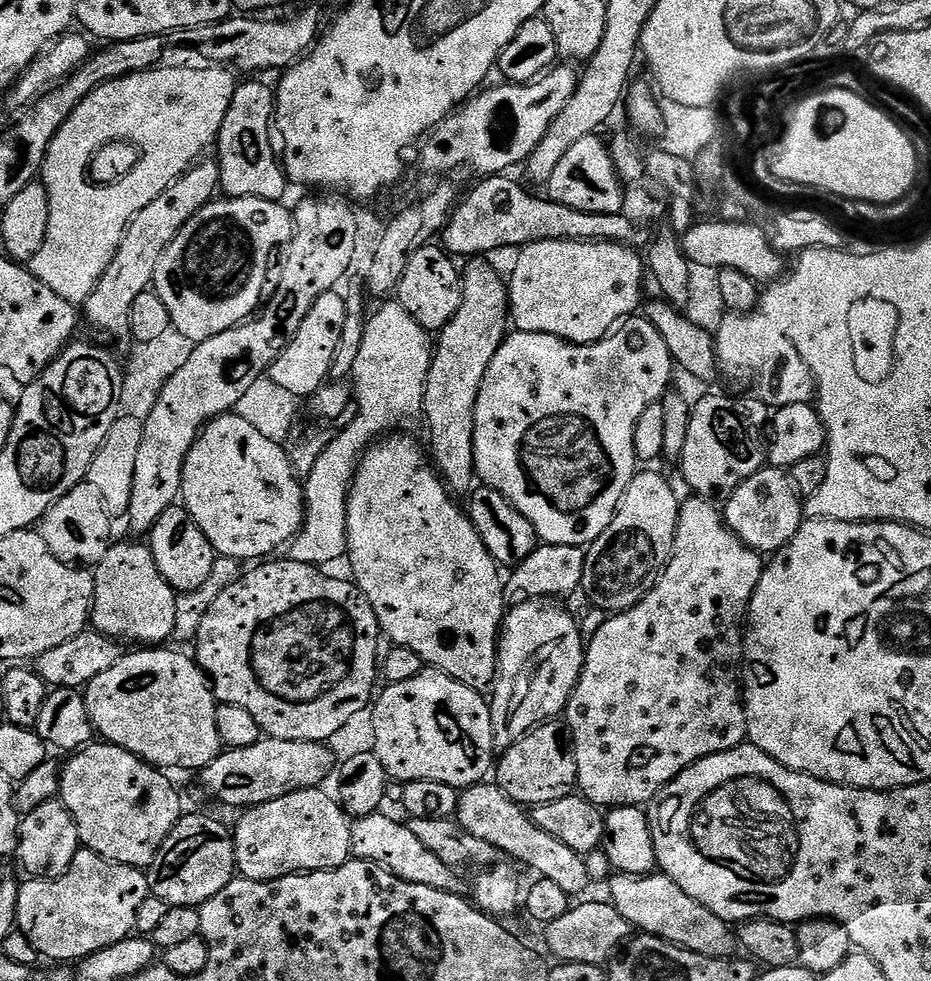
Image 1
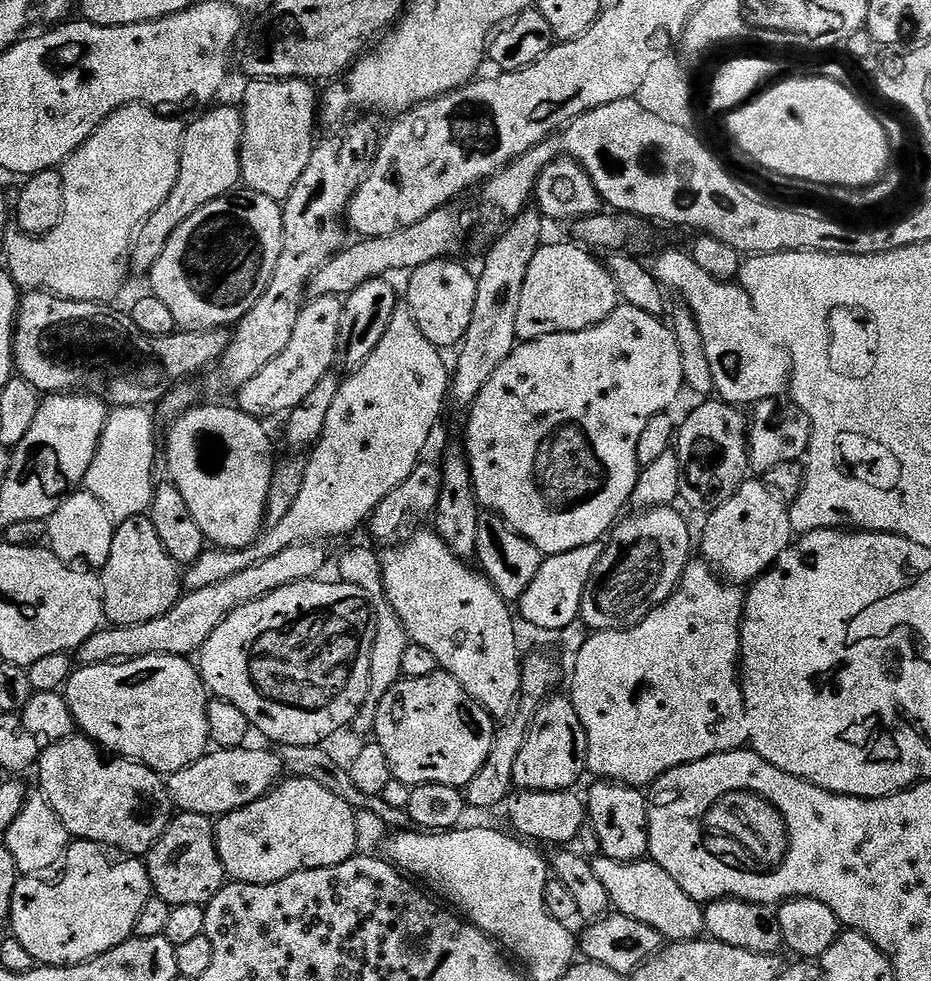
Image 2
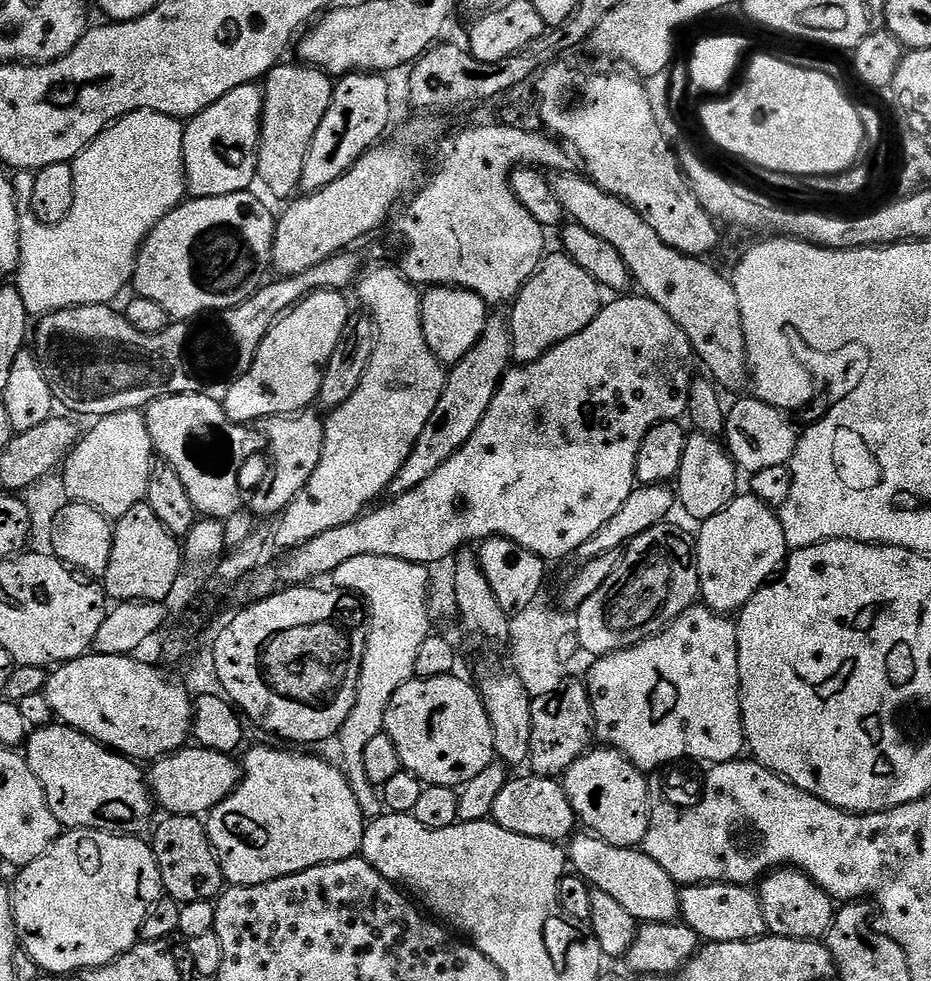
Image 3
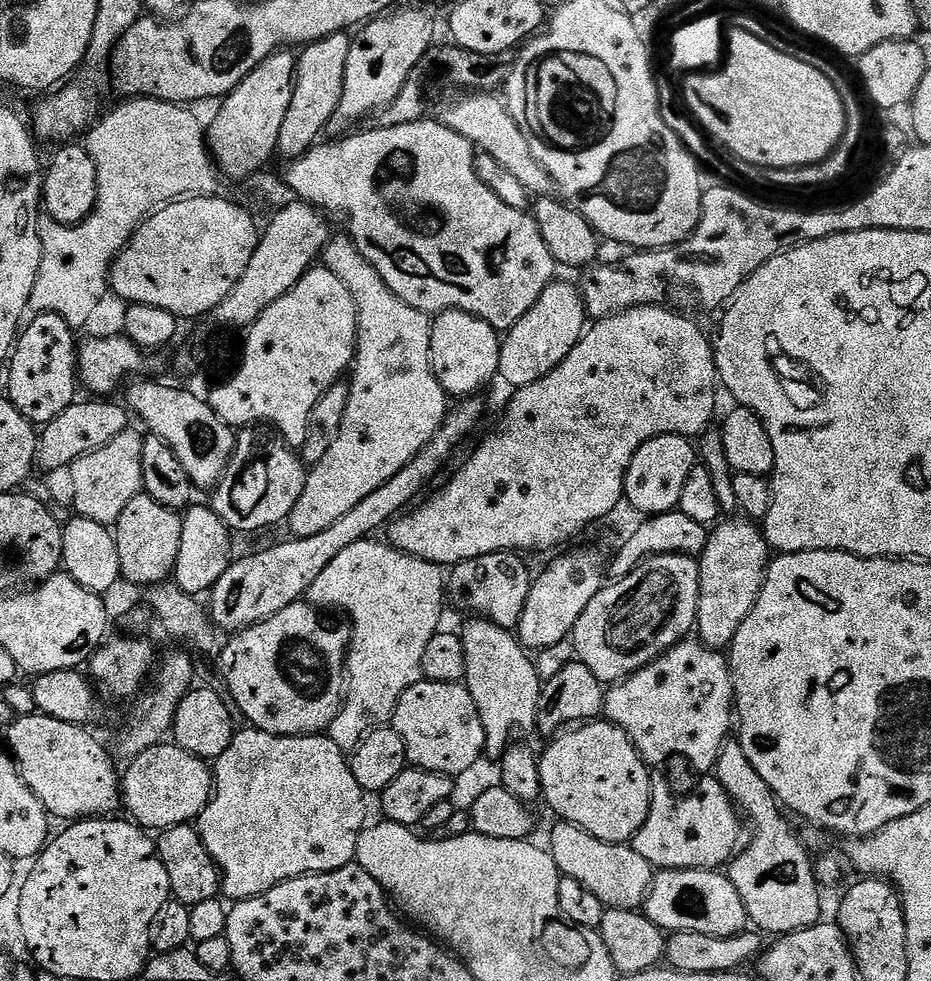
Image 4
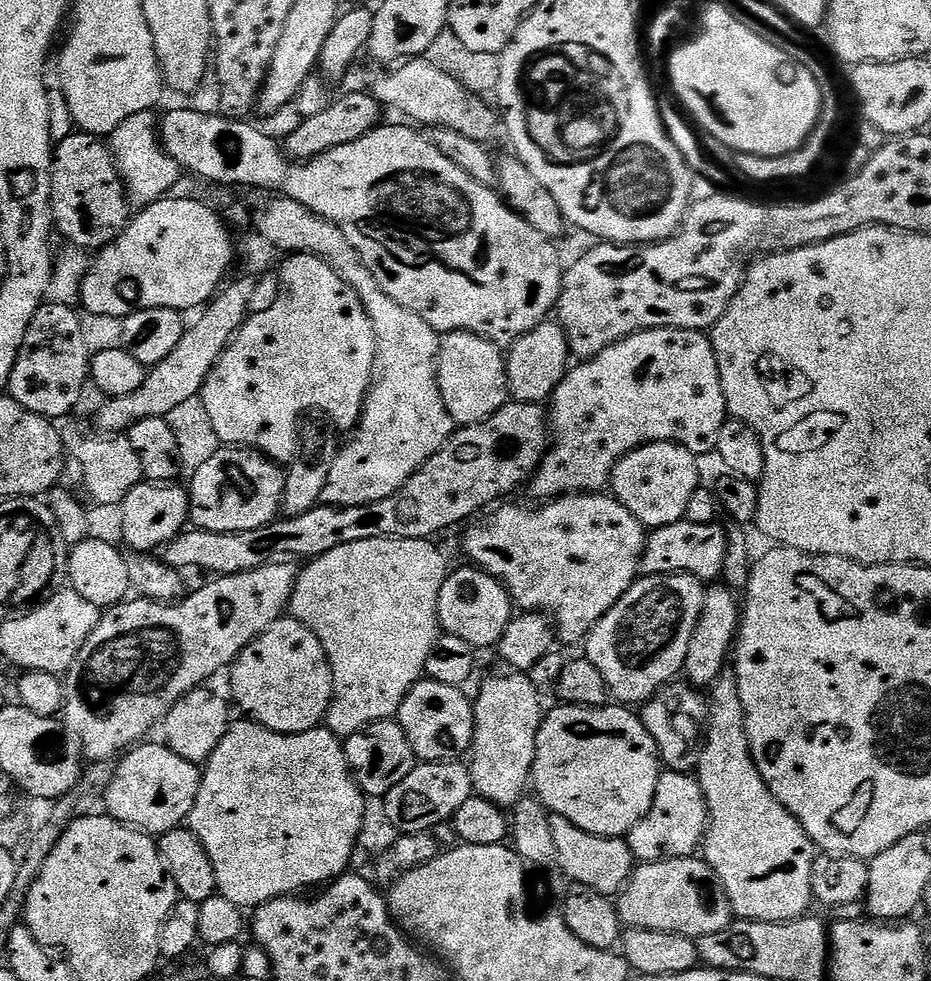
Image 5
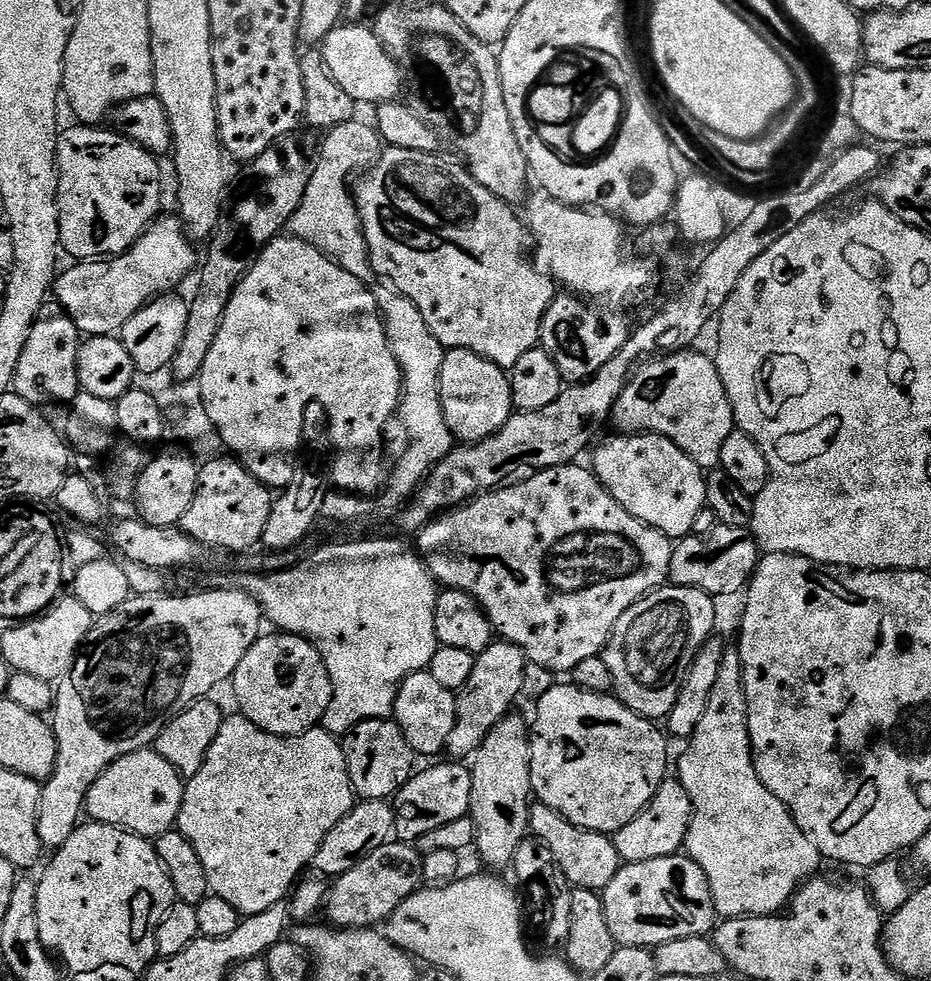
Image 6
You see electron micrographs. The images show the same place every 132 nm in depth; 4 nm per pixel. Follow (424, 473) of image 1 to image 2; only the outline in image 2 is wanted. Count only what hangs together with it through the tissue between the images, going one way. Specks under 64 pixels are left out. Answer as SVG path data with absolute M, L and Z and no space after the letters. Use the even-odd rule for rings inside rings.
M413 531L403 542L383 553L384 596L388 605L398 614L411 643L426 646L426 650L434 654L437 665L453 676L470 698L477 700L497 721L507 721L517 711L521 699L520 682L524 677L520 648L516 645L517 621L513 609L512 612L508 609L511 608L509 601L502 599L488 577L471 563L459 560L438 533L420 531Z

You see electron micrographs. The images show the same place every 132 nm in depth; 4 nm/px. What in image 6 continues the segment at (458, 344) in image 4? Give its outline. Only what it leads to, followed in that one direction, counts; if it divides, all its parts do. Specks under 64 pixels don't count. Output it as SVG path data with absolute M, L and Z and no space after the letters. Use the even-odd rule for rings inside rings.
M450 348L444 353L444 361L440 371L440 397L442 398L446 426L450 426L453 437L460 444L477 444L490 438L490 434L494 434L498 430L502 430L502 426L506 426L506 422L514 411L512 382L509 373L494 362L461 348Z

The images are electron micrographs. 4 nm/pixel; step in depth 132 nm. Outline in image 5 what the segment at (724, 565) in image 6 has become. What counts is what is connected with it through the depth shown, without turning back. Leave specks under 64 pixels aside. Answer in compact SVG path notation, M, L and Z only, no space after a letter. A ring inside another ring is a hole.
M685 518L670 526L653 528L647 533L644 553L640 559L640 570L645 576L687 574L701 582L716 582L723 577L726 554L727 534L723 523L703 524L690 522Z

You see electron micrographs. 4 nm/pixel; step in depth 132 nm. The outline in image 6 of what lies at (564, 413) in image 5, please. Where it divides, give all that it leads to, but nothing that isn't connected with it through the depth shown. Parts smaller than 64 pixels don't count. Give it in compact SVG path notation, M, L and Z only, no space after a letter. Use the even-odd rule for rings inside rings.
M696 351L669 352L667 356L653 358L639 365L622 390L610 420L613 425L616 423L617 433L664 436L700 468L716 470L720 468L722 446L736 428L736 419L732 413L730 398L726 394L726 386L722 386L722 378L716 369L715 359Z

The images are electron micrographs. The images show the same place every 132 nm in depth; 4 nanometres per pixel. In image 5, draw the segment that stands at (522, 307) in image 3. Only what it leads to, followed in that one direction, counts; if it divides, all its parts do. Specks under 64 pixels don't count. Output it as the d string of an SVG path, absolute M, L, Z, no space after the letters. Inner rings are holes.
M545 322L524 336L513 340L506 352L508 366L508 394L512 400L527 404L551 401L554 390L562 382L570 367L570 353L566 334L559 323Z

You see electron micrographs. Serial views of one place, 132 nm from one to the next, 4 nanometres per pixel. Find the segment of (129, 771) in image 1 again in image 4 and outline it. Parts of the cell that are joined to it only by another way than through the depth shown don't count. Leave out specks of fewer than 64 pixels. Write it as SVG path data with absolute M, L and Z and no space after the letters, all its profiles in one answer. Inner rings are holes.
M43 714L35 716L16 716L12 723L7 725L8 732L7 747L10 755L16 761L22 778L30 790L42 802L44 809L48 811L49 817L56 816L63 822L79 822L85 818L104 818L122 804L122 780L118 775L118 768L112 765L113 757L109 749L104 748L88 733L87 727L55 720Z

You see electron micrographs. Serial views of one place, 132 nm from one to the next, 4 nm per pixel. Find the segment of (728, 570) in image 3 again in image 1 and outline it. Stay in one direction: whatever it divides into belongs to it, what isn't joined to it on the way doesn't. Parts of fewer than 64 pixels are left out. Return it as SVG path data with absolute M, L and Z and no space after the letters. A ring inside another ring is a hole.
M761 468L749 480L742 482L742 486L727 497L725 504L728 505L723 505L722 515L728 529L747 548L761 554L775 554L779 548L785 548L805 519L802 497L792 484L791 475L782 468Z

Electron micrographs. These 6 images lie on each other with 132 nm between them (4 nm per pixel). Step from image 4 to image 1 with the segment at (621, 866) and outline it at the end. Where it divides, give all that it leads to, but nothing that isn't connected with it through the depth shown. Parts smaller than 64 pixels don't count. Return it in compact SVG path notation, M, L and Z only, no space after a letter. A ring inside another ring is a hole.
M619 874L611 877L612 885L609 886L610 903L626 918L626 922L633 929L639 930L646 936L657 936L668 940L680 948L691 952L700 952L704 956L718 956L728 958L737 951L738 936L730 929L729 921L718 918L702 902L694 902L682 886L678 886L669 877L663 874L649 874L646 876L622 876Z

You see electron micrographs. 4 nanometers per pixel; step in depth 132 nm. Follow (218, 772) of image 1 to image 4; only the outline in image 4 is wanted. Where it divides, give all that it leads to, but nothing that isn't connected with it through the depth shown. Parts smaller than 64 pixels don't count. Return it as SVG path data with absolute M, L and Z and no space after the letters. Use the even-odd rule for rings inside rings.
M165 742L163 744L159 744L158 746L154 746L150 750L146 750L142 754L133 756L131 757L129 764L132 765L130 765L129 768L125 770L125 772L123 769L122 772L122 804L125 809L128 807L129 814L127 813L127 815L145 830L153 830L152 828L156 828L155 830L163 830L165 828L173 828L179 824L186 824L195 821L203 814L204 807L208 805L209 800L212 798L214 791L213 769L209 767L205 761L198 759L196 756L191 756L191 754L189 754L186 750L182 750L175 742Z

